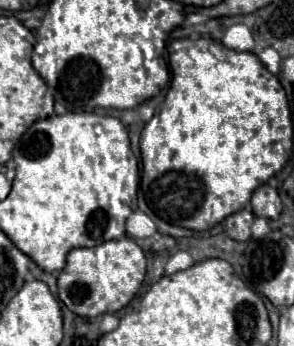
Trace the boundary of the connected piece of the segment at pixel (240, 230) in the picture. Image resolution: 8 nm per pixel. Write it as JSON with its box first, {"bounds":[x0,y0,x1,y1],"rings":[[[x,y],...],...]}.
{"bounds":[224,208,254,240],"rings":[[[244,208],[240,212],[234,212],[232,216],[228,216],[224,220],[224,232],[232,238],[232,240],[248,240],[252,234],[250,234],[250,226],[254,222],[254,214]]]}

